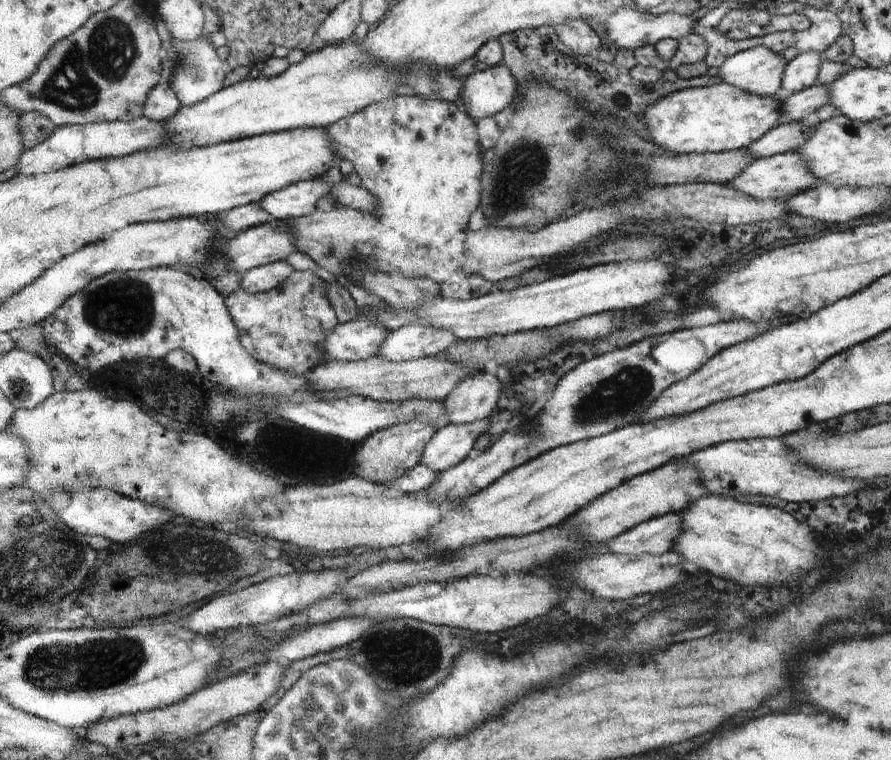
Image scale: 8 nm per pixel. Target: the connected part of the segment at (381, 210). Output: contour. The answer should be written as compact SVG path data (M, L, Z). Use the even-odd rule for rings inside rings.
M400 96L391 99L384 99L377 103L372 103L370 106L363 108L356 114L340 119L338 123L331 124L326 128L329 137L339 149L341 158L346 158L352 162L354 171L360 176L362 187L366 187L368 192L376 200L376 206L372 213L374 213L381 223L398 230L406 239L414 242L418 247L433 247L434 244L449 239L452 234L463 231L468 224L470 214L478 208L480 200L480 174L482 174L482 162L480 162L480 150L478 150L478 132L474 122L470 120L470 115L467 111L458 104L452 104L448 101L428 100L424 97L416 96Z

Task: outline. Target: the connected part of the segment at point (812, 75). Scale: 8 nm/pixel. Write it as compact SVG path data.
M800 53L787 62L783 72L782 90L785 94L801 91L818 83L817 76L822 62L822 53Z

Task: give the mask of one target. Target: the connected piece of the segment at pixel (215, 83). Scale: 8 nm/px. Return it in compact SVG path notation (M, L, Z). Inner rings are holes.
M203 34L197 41L186 42L174 38L173 45L178 57L183 59L177 64L174 71L172 86L178 93L184 107L196 106L220 92L226 84L226 62L220 56L218 48L212 44L209 37Z

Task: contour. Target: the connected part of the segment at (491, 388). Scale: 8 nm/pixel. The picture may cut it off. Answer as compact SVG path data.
M476 371L468 374L445 400L451 424L494 417L501 393L502 385L495 373Z

